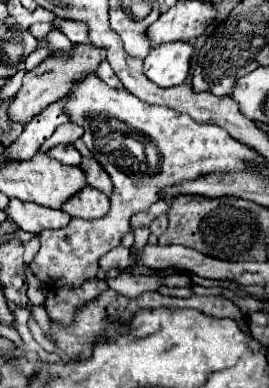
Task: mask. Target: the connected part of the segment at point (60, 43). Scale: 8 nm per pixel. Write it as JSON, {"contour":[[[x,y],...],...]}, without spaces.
{"contour":[[[53,30],[45,40],[49,40],[49,44],[53,46],[53,54],[55,52],[71,52],[71,42],[61,30]]]}

